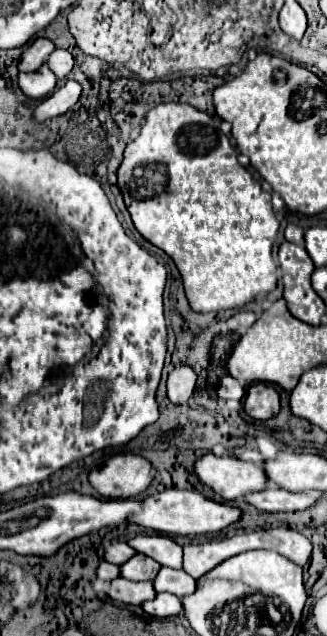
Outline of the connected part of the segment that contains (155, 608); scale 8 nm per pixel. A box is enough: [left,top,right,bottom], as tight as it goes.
[141,593,183,619]

